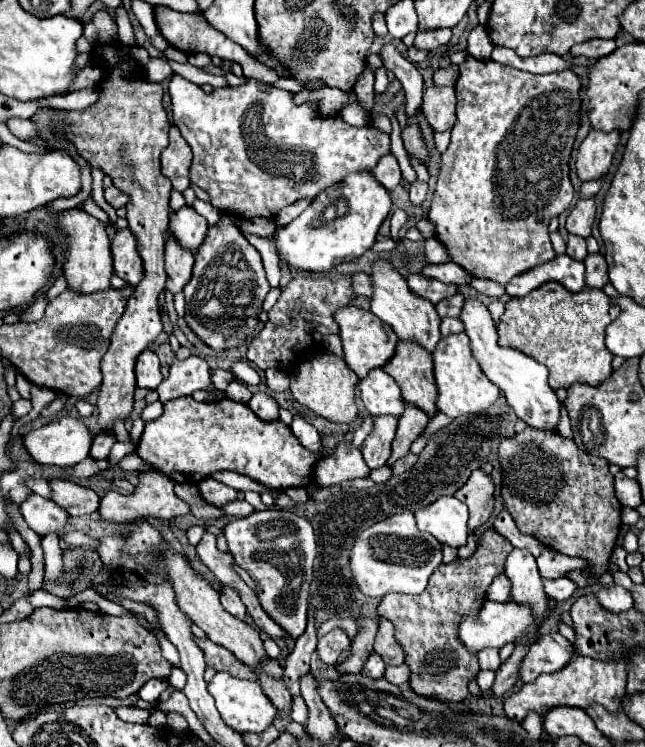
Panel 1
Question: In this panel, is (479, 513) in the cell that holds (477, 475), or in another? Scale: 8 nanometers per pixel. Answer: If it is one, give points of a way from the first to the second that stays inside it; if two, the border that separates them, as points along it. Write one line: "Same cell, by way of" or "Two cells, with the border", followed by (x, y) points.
Same cell, by way of (475, 494)

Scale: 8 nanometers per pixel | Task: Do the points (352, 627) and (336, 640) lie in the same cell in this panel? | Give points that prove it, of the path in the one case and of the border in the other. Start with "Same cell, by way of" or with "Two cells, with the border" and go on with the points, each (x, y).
Two cells, with the border (319, 639), (332, 630), (340, 629), (348, 635), (351, 641)

